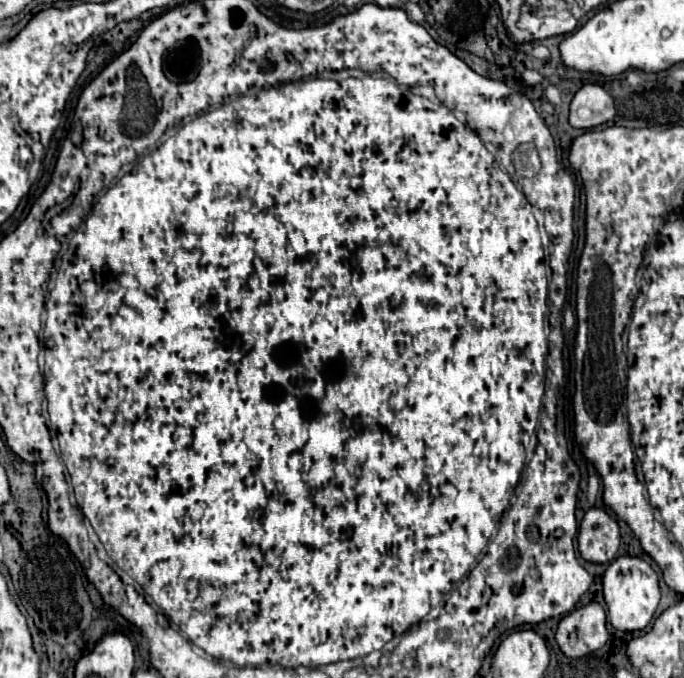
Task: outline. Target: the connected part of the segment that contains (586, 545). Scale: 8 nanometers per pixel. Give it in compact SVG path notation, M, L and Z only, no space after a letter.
M601 507L585 513L579 525L579 553L585 561L606 564L615 559L621 545L621 531L617 521Z

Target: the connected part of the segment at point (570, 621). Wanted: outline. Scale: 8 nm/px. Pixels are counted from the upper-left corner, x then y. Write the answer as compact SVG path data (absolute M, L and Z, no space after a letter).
M589 603L565 615L555 633L557 645L567 657L583 657L609 641L606 613L599 603Z

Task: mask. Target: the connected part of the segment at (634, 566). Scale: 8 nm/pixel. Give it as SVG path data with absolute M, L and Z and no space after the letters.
M623 555L610 563L603 581L604 600L607 604L608 621L619 631L641 631L649 625L659 605L661 592L655 569L641 557Z

